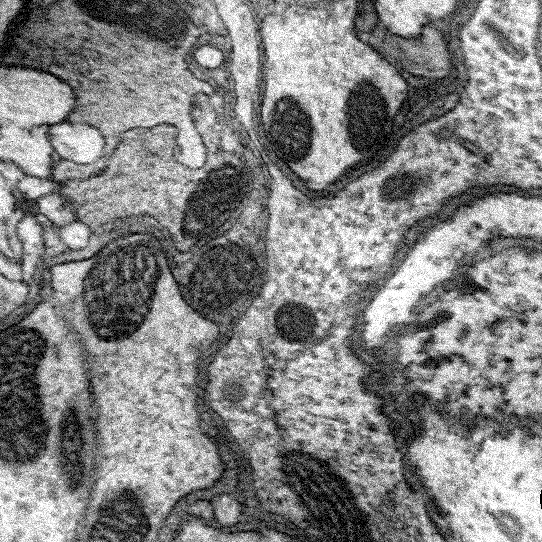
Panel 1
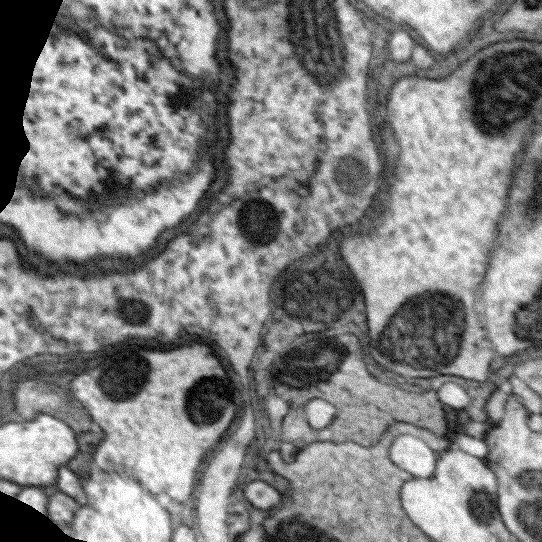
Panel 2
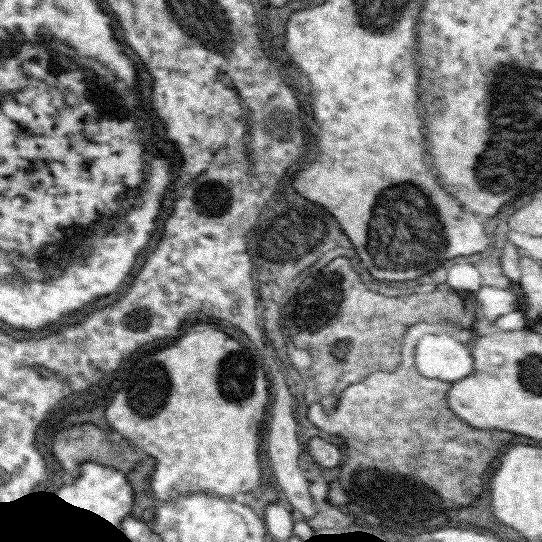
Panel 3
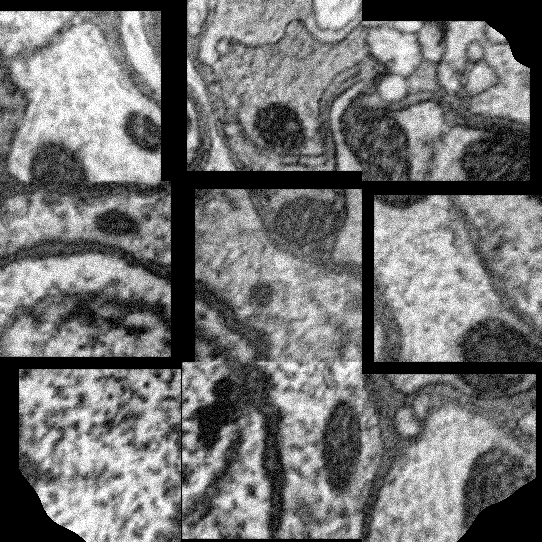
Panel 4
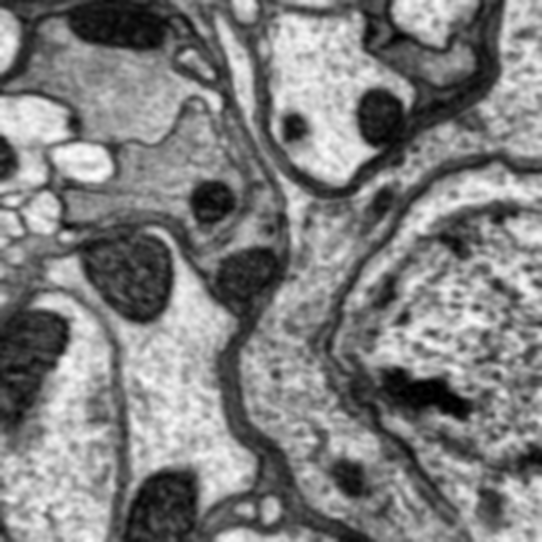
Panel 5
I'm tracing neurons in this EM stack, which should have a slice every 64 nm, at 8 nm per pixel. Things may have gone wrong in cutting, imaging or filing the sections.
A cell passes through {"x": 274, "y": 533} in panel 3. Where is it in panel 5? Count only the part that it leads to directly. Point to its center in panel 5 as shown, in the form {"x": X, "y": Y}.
{"x": 242, "y": 2}

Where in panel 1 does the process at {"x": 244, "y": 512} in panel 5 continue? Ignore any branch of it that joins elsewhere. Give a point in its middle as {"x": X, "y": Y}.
{"x": 200, "y": 508}

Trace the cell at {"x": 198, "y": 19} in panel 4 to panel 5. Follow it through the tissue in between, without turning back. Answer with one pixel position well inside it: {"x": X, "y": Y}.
{"x": 188, "y": 56}

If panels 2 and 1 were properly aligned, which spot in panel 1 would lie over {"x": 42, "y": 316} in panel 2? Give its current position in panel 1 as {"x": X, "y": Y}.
{"x": 459, "y": 146}

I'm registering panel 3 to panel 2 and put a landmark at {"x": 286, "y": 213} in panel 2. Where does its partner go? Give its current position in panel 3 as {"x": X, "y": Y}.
{"x": 234, "y": 180}

